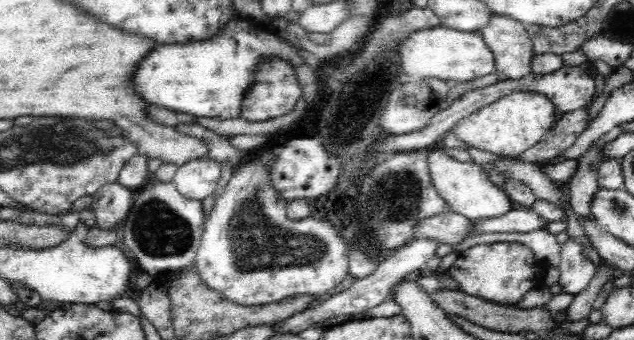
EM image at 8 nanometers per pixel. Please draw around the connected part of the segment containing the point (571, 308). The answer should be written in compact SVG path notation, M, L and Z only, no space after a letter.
M600 265L596 270L595 276L591 282L579 294L574 295L574 299L565 308L566 321L579 322L580 320L587 319L591 310L593 310L593 302L597 300L597 294L609 278L615 278L615 274L607 270L607 268Z

